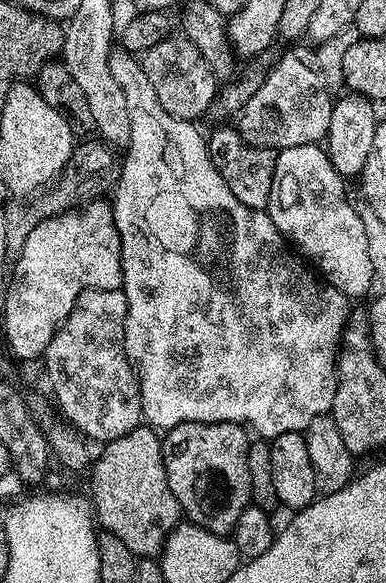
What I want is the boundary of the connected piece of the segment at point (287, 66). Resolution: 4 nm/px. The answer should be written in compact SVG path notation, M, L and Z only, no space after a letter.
M294 44L290 51L266 70L266 79L237 115L238 135L250 146L279 152L296 145L321 143L332 120L335 99L330 98L331 87L326 85L314 65L314 50Z

